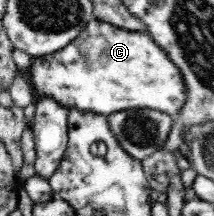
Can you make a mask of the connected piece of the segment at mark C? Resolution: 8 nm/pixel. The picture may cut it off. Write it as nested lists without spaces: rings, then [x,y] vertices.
[[[96,18],[64,49],[34,57],[32,65],[24,70],[36,97],[50,96],[68,109],[108,115],[142,108],[174,117],[186,103],[186,84],[180,68],[150,34],[123,30]]]

